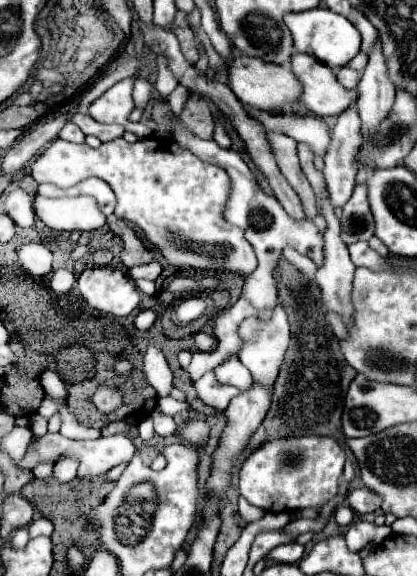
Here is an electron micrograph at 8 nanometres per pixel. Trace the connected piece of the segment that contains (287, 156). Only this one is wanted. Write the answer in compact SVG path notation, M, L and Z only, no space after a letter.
M268 133L268 141L276 153L276 161L278 161L282 175L286 177L286 181L292 185L292 189L298 193L298 197L302 201L302 209L304 209L306 219L314 219L318 215L316 195L300 169L296 141L290 139L288 135L274 135L274 133Z

